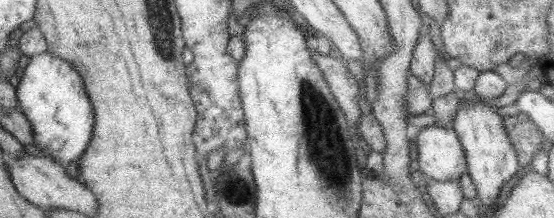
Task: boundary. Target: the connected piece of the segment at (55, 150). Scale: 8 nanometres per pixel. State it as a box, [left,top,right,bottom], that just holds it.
[16,51,94,168]

